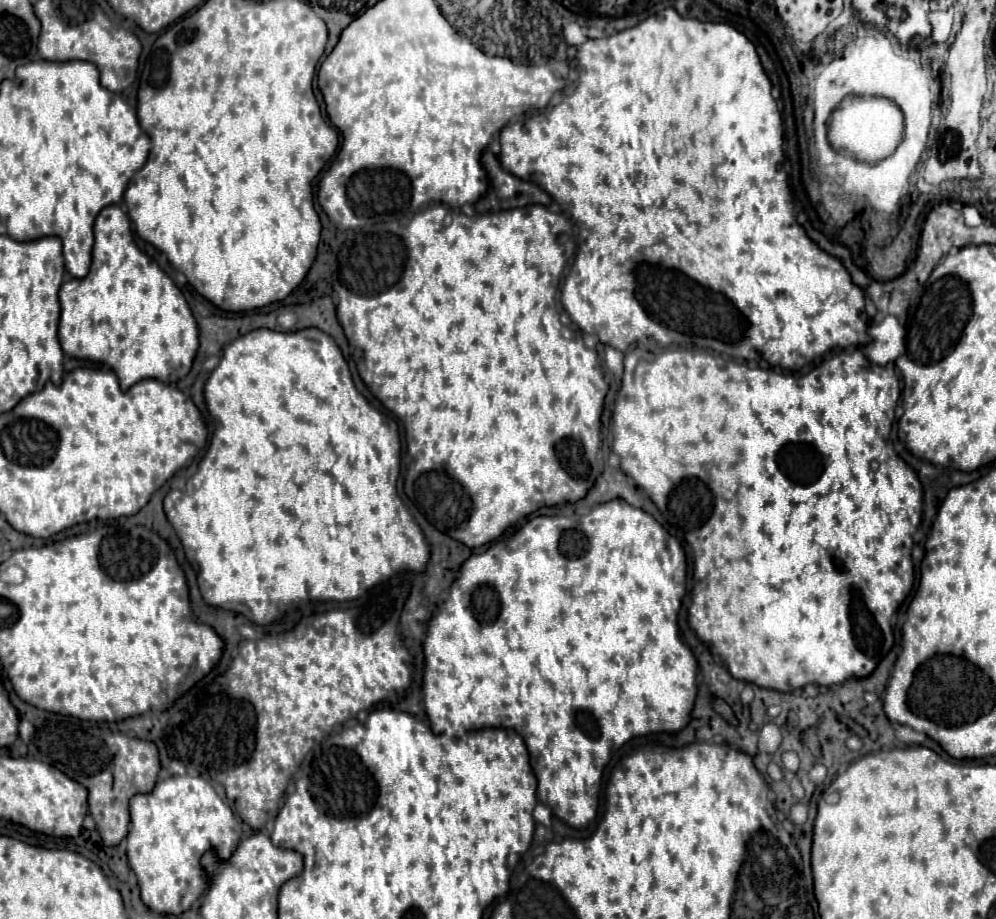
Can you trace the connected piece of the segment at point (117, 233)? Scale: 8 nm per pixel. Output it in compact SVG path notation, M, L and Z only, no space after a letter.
M113 204L99 212L95 220L95 248L91 270L81 280L65 282L59 290L59 302L59 342L63 352L77 360L107 364L119 376L123 390L129 390L129 386L145 378L177 384L189 374L199 348L197 322L173 280L137 248L131 232L131 220L125 210L121 210L121 206Z

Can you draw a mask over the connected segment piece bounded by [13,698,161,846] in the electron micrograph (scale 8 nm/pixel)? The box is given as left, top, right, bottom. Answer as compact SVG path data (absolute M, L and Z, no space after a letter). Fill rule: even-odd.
M13 698L13 702L21 710L21 716L29 718L35 726L37 748L43 754L43 760L89 790L89 814L97 822L103 844L119 846L129 832L129 798L135 794L151 794L157 784L161 770L157 746L147 740L127 738L125 734L111 732L103 726L93 726L93 722L61 714L47 714L25 702L19 702L19 698ZM115 794L123 794L123 798L117 798Z

